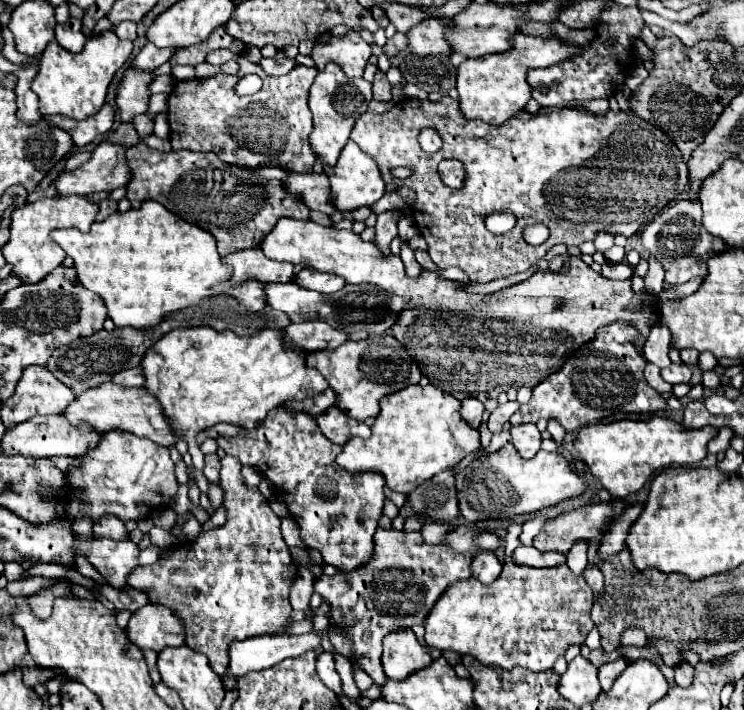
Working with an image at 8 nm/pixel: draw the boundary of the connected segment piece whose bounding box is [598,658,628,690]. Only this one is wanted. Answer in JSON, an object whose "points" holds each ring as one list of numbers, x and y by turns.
{"points":[[618,658,614,662,606,662,604,666,598,668,598,680,600,680,600,686,602,690,610,690,612,688,612,682,616,680,618,674,622,674,622,670,626,670,628,662,624,658]]}

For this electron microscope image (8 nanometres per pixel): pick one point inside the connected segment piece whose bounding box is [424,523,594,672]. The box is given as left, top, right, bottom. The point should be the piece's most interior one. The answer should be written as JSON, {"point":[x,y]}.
{"point":[529,616]}

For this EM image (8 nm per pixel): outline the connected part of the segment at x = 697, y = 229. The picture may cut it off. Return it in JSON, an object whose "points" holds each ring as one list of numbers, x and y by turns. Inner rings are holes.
{"points":[[680,200,658,212,640,234,640,242,650,256,654,256,666,270,666,284,684,284,692,278,706,276,706,260,716,252,722,252,724,242,710,236,702,226,700,200],[682,256,682,268,678,260]]}

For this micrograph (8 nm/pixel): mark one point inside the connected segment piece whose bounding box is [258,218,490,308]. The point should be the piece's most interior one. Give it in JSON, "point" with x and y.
{"point":[341,252]}

